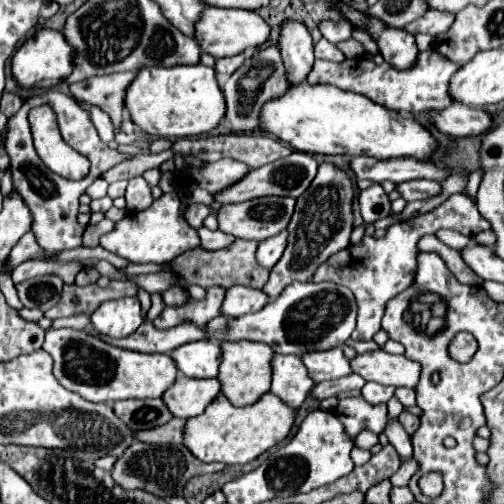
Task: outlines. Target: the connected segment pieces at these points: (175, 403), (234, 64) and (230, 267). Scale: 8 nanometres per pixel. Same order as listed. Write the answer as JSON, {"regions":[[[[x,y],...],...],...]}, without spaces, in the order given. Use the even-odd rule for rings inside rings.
{"regions":[[[[180,375],[174,385],[162,395],[168,409],[174,413],[174,417],[190,419],[192,415],[176,415],[176,413],[202,413],[208,403],[216,399],[220,393],[220,381],[218,379],[188,379]]],[[[236,55],[236,57],[226,57],[226,59],[216,59],[216,73],[220,77],[230,77],[240,65],[244,63],[244,55]]],[[[234,241],[232,247],[220,249],[220,251],[206,251],[202,247],[194,247],[192,251],[186,251],[184,255],[180,255],[172,263],[168,263],[166,271],[174,273],[174,277],[178,279],[178,285],[182,289],[188,289],[190,285],[200,285],[204,289],[208,289],[212,285],[220,285],[224,289],[228,289],[232,285],[246,285],[252,289],[262,289],[264,283],[268,281],[270,271],[256,263],[256,255],[254,255],[256,247],[258,247],[258,243],[252,243],[252,241]]]]}

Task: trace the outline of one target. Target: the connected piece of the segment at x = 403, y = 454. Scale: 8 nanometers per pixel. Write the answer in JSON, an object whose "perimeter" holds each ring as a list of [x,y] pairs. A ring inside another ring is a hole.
{"perimeter":[[[398,419],[390,421],[384,433],[386,433],[388,441],[394,445],[394,449],[398,451],[400,461],[408,461],[408,459],[412,459],[412,443],[410,443],[410,435],[404,431],[404,427],[400,425]]]}

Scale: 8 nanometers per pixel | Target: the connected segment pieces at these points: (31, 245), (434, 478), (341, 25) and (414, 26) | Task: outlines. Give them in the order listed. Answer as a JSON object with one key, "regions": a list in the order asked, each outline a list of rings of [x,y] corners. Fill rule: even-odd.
{"regions":[[[[26,233],[20,237],[20,241],[12,247],[10,255],[8,255],[8,263],[12,263],[12,269],[18,267],[22,261],[26,259],[44,259],[44,251],[40,249],[40,245],[36,243],[34,235]]],[[[438,471],[438,473],[424,473],[424,475],[418,479],[418,487],[420,487],[420,491],[422,491],[426,497],[440,497],[440,493],[442,493],[442,489],[444,489],[440,471]]],[[[340,19],[340,21],[320,21],[318,23],[318,29],[322,33],[324,39],[328,39],[330,43],[338,43],[338,41],[346,41],[350,39],[350,23],[346,19]]],[[[426,11],[420,19],[408,25],[410,33],[428,33],[428,35],[438,35],[448,31],[448,27],[454,23],[454,15],[446,15],[440,11]]]]}

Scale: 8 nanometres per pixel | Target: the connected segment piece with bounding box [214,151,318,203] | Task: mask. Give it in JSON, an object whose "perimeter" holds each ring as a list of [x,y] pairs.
{"perimeter":[[[294,151],[292,155],[278,159],[276,163],[248,171],[248,175],[244,175],[244,179],[240,179],[240,183],[234,183],[232,187],[228,187],[228,191],[216,193],[214,201],[218,201],[218,203],[242,203],[242,201],[248,201],[254,197],[266,197],[266,195],[280,195],[280,197],[298,199],[310,187],[312,179],[316,177],[316,169],[318,169],[318,163],[312,155],[302,153],[302,151]]]}

